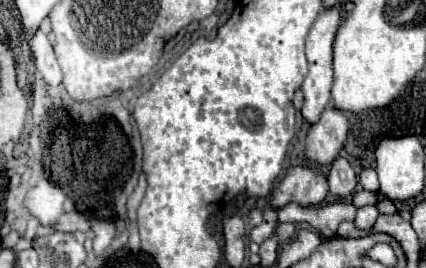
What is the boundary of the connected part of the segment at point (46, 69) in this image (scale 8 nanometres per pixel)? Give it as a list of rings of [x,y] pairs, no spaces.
[[[37,30],[37,34],[33,34],[33,38],[29,38],[29,46],[31,46],[33,58],[35,58],[35,68],[45,78],[45,82],[49,82],[51,86],[61,84],[61,70],[55,60],[49,38],[41,30]]]

